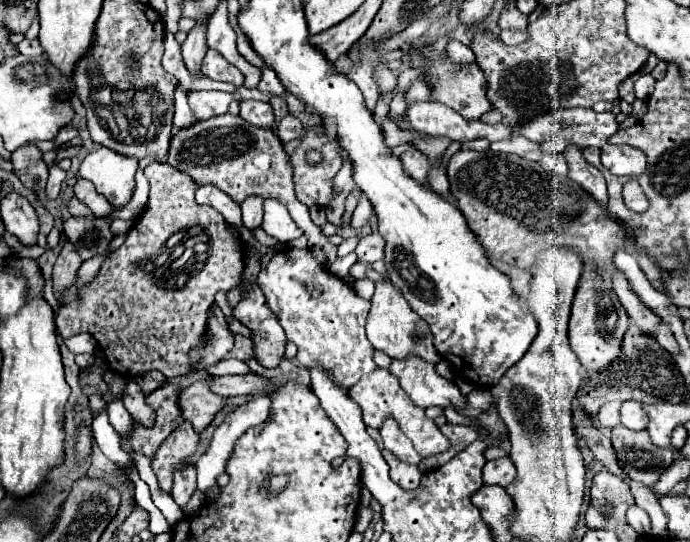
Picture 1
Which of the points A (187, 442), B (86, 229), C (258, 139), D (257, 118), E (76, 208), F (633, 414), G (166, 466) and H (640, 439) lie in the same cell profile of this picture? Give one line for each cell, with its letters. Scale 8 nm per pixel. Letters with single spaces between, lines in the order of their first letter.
A G
B
C
D
E
F
H

